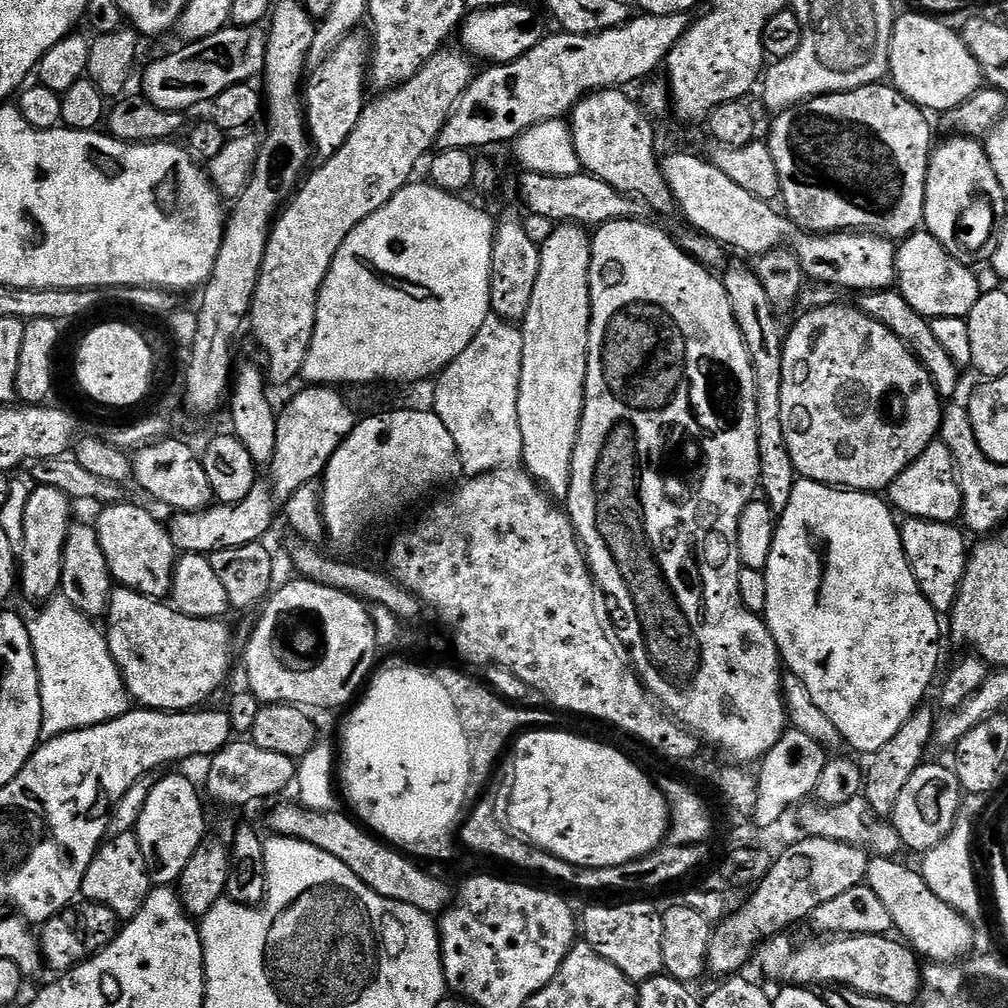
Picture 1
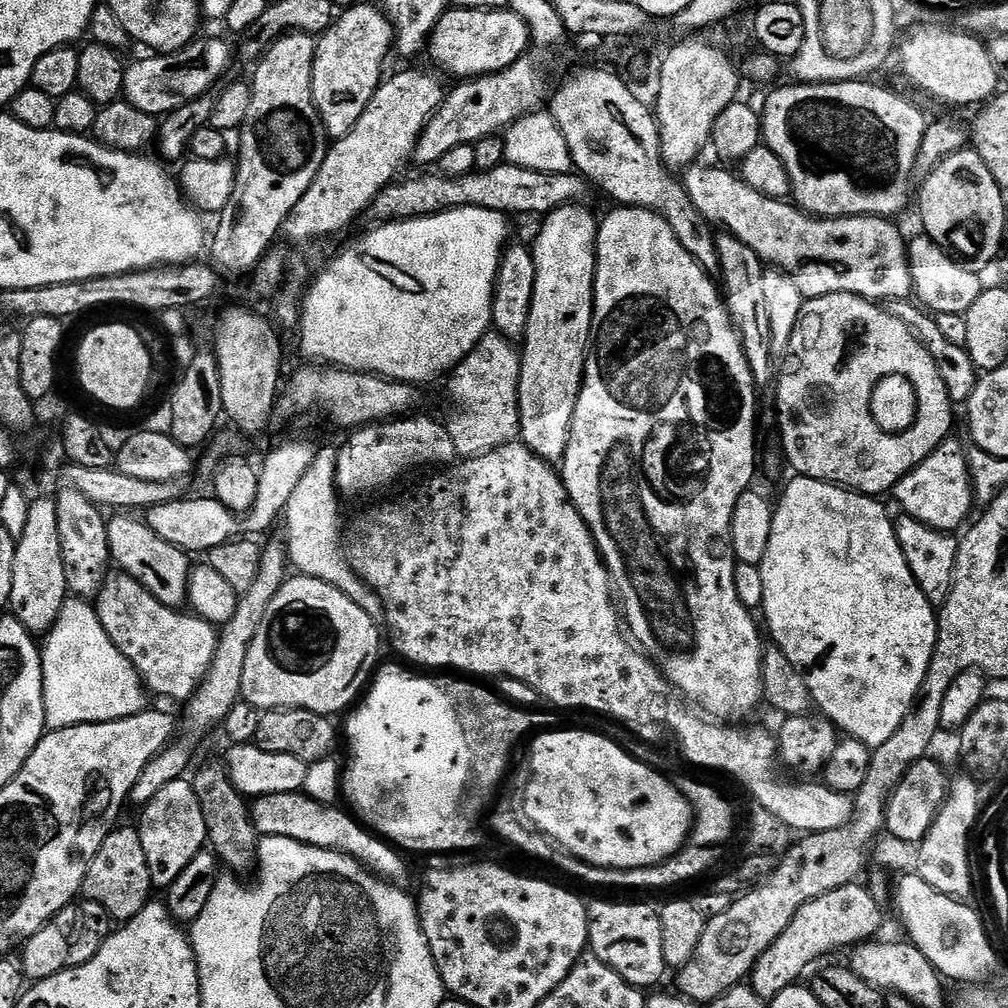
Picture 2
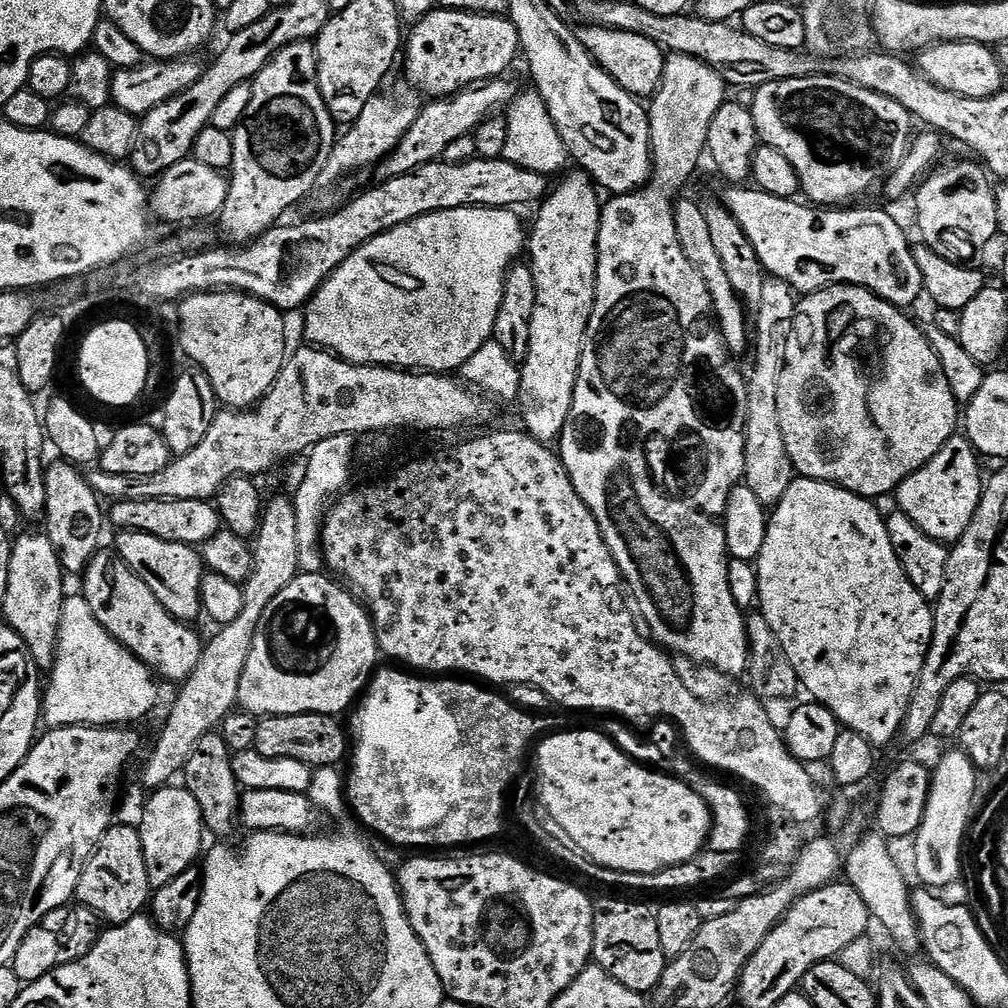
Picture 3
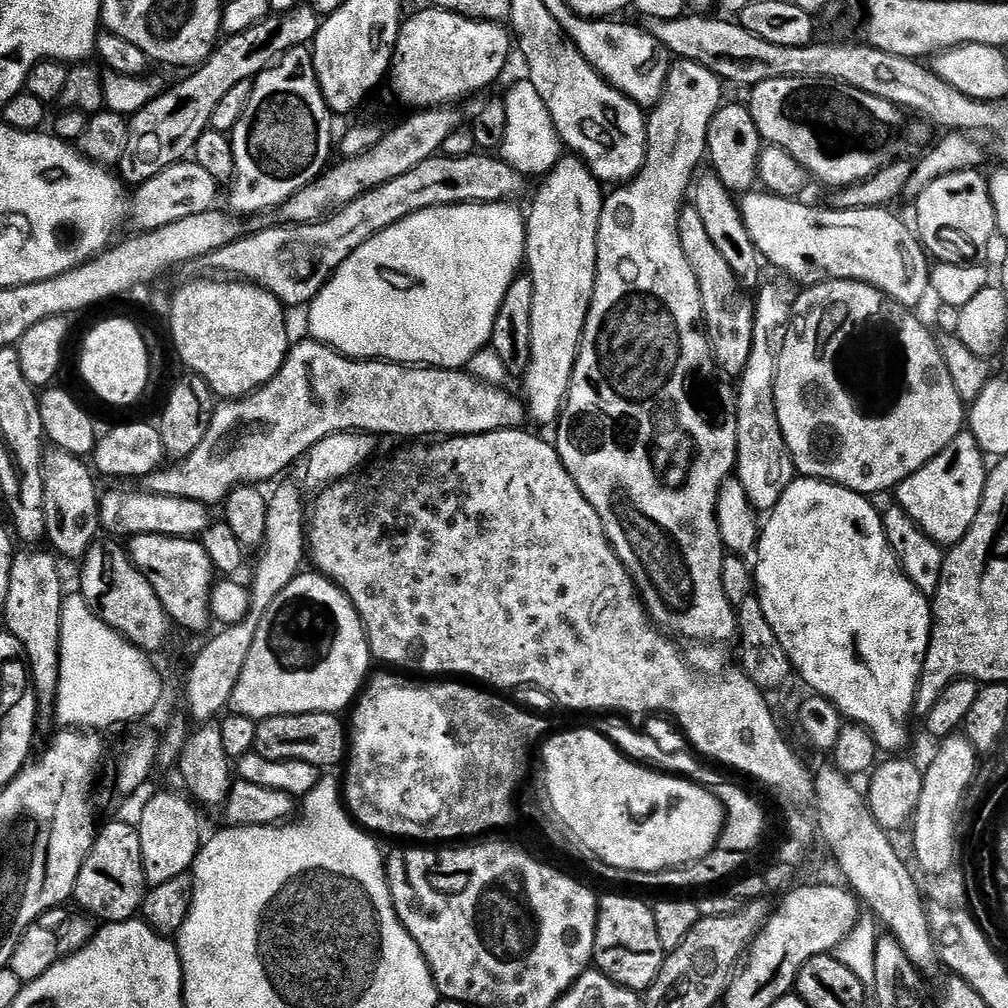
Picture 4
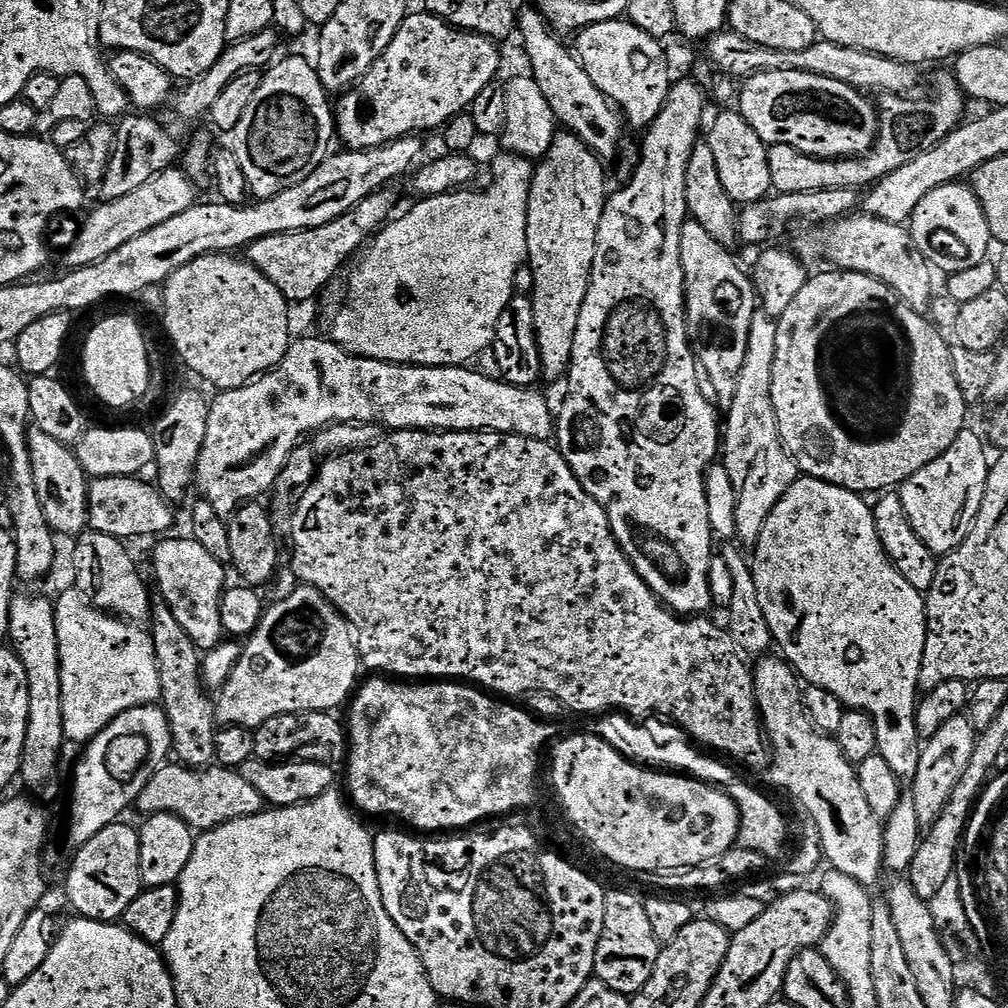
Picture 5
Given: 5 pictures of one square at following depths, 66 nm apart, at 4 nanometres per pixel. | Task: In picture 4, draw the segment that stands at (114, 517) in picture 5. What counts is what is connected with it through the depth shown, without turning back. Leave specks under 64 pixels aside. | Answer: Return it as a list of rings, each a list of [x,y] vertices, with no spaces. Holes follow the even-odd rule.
[[[116,488],[113,492],[105,491],[101,495],[100,522],[105,533],[116,538],[121,538],[120,536],[125,536],[125,538],[133,536],[196,538],[210,523],[209,509],[198,500],[187,500],[177,496],[159,496],[147,490],[139,491],[127,492],[124,488]]]

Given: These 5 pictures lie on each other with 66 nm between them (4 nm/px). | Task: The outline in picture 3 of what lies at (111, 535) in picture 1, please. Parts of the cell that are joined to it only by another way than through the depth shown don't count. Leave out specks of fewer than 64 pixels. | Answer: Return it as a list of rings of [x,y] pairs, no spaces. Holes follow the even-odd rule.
[[[121,531],[114,545],[115,551],[128,563],[130,570],[154,590],[154,598],[166,606],[175,620],[196,622],[204,611],[202,602],[202,582],[206,575],[201,553],[193,545],[179,544],[151,536],[145,532]]]

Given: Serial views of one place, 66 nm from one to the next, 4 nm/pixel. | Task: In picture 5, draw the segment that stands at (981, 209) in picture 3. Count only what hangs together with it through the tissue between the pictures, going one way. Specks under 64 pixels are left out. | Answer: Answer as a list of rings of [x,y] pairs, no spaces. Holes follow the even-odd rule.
[[[964,182],[946,183],[930,190],[913,211],[910,231],[914,246],[918,246],[937,273],[943,274],[978,266],[978,262],[989,259],[988,247],[994,244],[986,214],[971,187]]]

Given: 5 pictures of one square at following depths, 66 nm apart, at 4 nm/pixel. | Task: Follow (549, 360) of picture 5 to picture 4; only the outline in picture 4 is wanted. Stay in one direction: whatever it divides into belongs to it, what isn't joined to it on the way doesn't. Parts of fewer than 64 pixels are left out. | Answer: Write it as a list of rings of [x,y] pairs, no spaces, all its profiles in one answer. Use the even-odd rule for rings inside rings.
[[[572,154],[561,158],[539,182],[540,189],[532,200],[532,209],[527,209],[526,212],[526,268],[534,286],[534,310],[530,314],[532,357],[528,363],[528,371],[522,377],[522,396],[526,401],[529,417],[540,424],[552,426],[559,421],[560,412],[564,409],[564,399],[568,396],[568,387],[574,374],[574,362],[578,358],[580,339],[594,298],[596,239],[606,196],[605,193],[600,193],[601,181],[597,180],[583,160]]]

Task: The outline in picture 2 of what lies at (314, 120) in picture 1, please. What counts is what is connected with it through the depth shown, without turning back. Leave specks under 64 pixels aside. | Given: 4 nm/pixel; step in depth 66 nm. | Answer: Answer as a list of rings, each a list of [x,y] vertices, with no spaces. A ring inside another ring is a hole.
[[[353,3],[335,17],[332,26],[316,42],[312,67],[312,93],[325,133],[333,141],[341,140],[362,118],[370,98],[385,79],[384,63],[394,48],[392,23],[379,7]]]

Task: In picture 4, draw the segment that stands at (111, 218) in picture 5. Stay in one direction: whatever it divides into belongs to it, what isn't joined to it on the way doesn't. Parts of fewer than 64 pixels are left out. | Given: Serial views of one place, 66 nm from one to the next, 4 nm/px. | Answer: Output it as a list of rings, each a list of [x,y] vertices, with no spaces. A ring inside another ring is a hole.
[[[195,161],[172,164],[133,191],[136,193],[132,196],[132,224],[136,230],[146,233],[169,226],[179,219],[211,211],[215,207],[216,191],[216,180],[202,166],[195,164]]]

